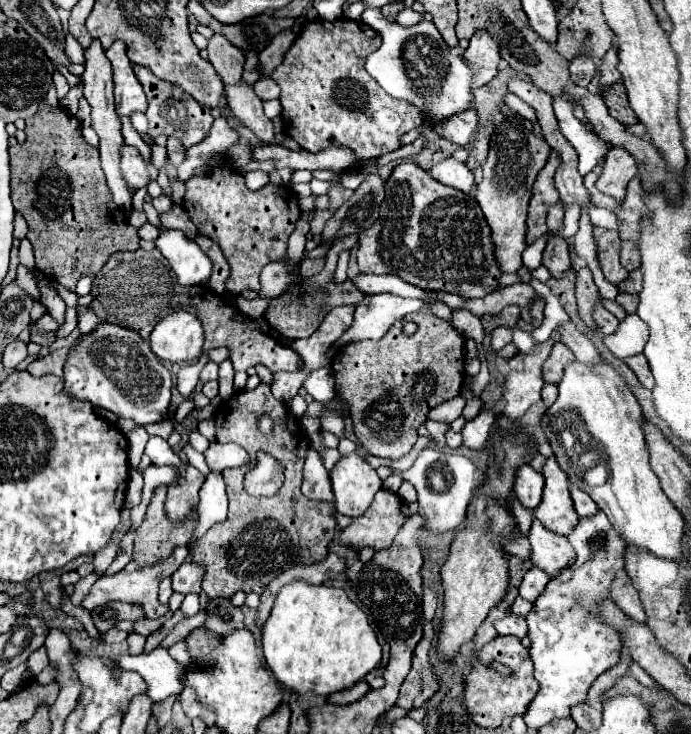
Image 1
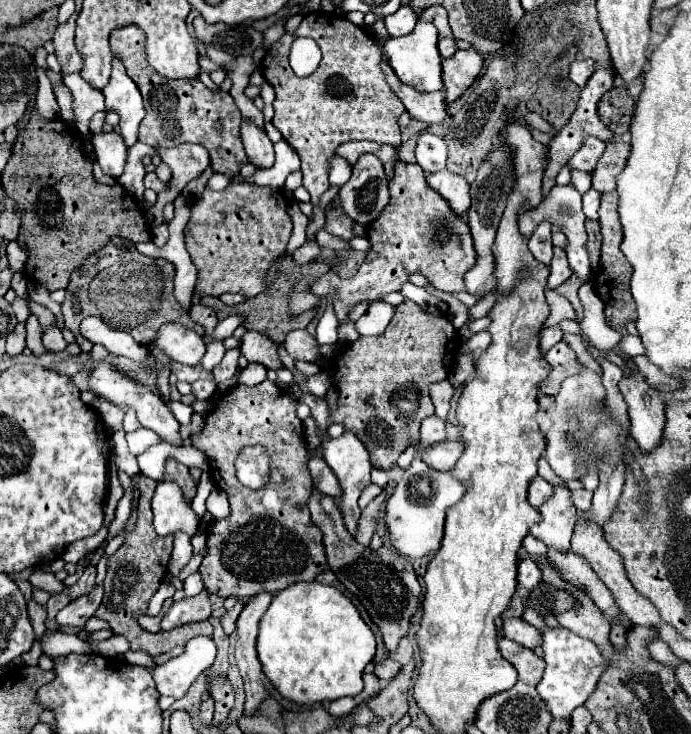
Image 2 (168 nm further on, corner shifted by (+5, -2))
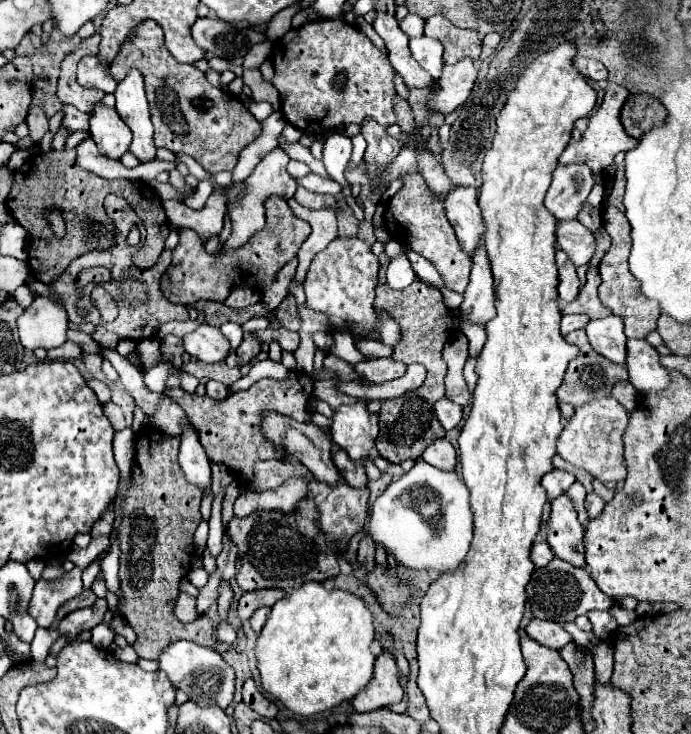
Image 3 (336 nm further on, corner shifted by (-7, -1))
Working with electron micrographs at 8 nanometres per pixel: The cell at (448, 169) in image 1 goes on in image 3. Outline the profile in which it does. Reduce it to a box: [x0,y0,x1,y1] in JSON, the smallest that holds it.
[444,187,484,257]

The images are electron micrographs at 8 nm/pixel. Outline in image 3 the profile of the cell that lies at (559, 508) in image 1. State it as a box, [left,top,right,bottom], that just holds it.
[546,495,586,567]

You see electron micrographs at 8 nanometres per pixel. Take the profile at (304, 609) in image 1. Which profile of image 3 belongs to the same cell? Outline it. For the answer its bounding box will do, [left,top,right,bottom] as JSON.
[256,583,374,717]

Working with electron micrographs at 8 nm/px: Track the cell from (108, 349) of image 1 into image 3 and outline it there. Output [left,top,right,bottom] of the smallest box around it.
[178,425,212,495]

